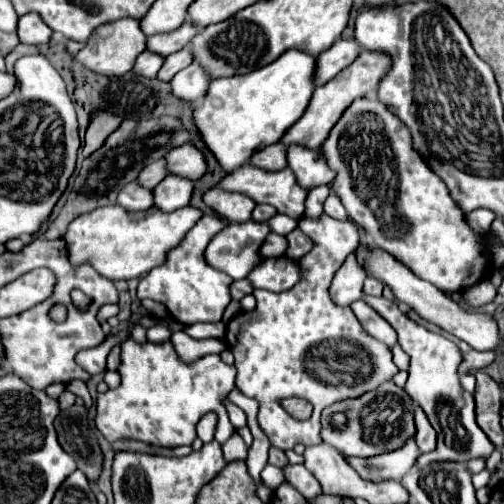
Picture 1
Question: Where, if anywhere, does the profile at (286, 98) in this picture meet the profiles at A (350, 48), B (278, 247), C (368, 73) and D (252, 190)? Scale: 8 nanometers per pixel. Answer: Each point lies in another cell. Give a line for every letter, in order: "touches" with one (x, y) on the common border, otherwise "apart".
A: touches (315, 70)
B: apart
C: touches (301, 116)
D: touches (238, 167)

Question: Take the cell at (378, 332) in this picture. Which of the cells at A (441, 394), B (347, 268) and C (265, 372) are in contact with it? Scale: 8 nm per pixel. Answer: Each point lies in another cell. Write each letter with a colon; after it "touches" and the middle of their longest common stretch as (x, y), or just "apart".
A: touches (382, 318)
B: touches (355, 300)
C: touches (365, 330)

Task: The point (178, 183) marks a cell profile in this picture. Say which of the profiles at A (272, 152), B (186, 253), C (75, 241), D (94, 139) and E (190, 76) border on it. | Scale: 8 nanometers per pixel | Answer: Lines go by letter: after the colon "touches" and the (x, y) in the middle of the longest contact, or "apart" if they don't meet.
A: apart
B: apart
C: touches (171, 210)
D: apart
E: apart

